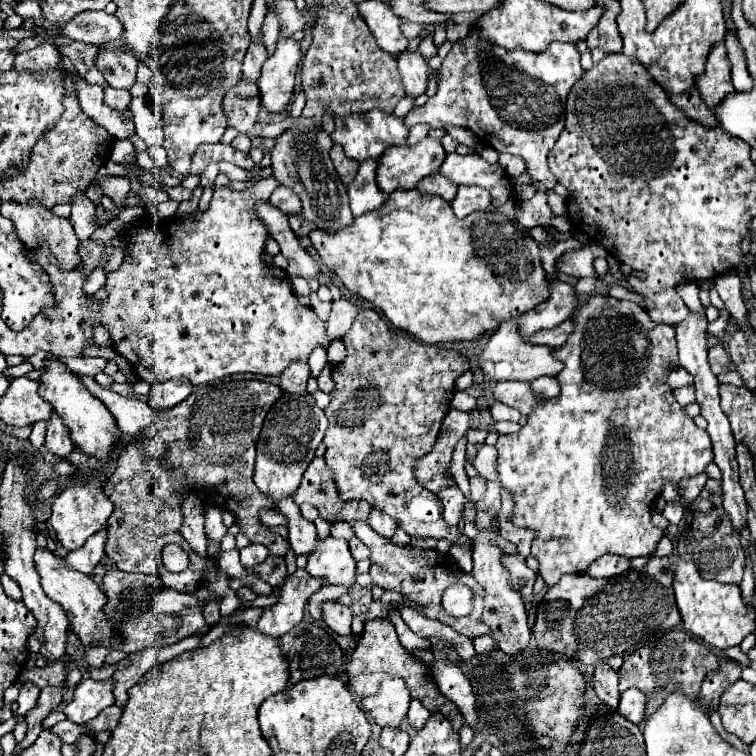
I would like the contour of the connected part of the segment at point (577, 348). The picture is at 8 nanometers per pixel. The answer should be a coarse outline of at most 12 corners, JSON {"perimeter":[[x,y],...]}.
{"perimeter":[[591,295],[565,369],[497,439],[553,587],[653,555],[649,507],[703,473],[675,327]]}

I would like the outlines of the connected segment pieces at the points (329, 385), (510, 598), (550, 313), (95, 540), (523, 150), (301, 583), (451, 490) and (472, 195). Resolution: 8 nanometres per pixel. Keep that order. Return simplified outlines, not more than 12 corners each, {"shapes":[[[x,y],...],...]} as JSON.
{"shapes":[[[329,365],[317,377],[323,393],[333,391],[333,379]],[[479,511],[473,577],[485,589],[481,619],[499,649],[529,647],[525,605],[509,589],[503,553],[489,543],[493,515]],[[563,281],[549,283],[551,297],[519,317],[531,337],[557,327],[577,307],[577,295]],[[107,529],[65,555],[65,563],[91,573],[105,555]],[[457,41],[405,119],[471,129],[557,185],[547,153],[579,51]],[[305,569],[281,585],[279,603],[263,611],[257,629],[275,639],[303,619],[319,589]],[[457,485],[437,493],[443,517],[453,527],[459,523],[463,493]],[[459,187],[451,201],[457,217],[485,211],[489,191]]]}

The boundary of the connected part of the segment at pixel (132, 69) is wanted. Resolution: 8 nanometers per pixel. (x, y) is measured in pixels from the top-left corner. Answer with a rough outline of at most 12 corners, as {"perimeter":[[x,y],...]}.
{"perimeter":[[103,47],[95,65],[107,85],[131,89],[137,59]]}

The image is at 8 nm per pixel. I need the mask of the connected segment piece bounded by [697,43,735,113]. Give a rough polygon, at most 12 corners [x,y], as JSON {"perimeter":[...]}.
{"perimeter":[[725,43],[709,53],[697,89],[715,113],[735,93]]}

